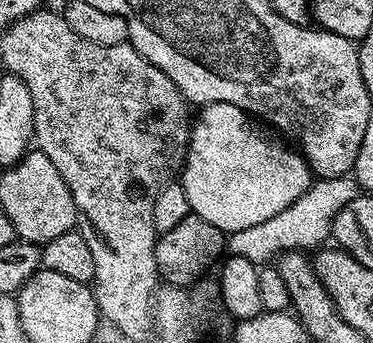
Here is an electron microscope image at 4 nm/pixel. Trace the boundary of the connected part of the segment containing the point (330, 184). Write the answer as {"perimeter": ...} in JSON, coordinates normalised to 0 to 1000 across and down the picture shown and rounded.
{"perimeter":[[[949,516],[861,519],[836,528],[831,551],[794,589],[775,595],[764,618],[743,618],[743,630],[710,641],[710,653],[689,653],[678,665],[638,671],[617,685],[617,738],[627,749],[686,770],[716,770],[775,729],[842,732],[874,708],[866,703],[887,694],[887,656],[903,618],[914,618],[914,606],[925,606],[925,595],[936,595],[954,574],[957,534]]]}

